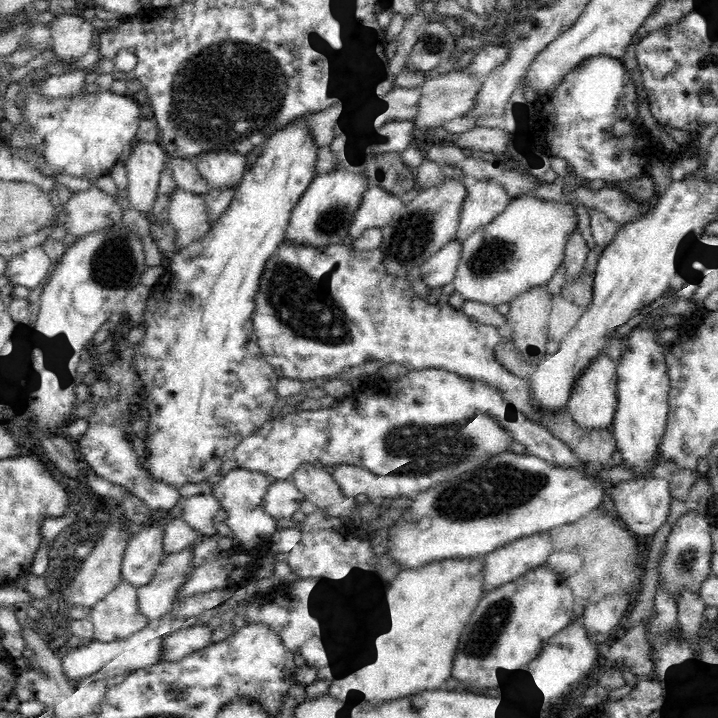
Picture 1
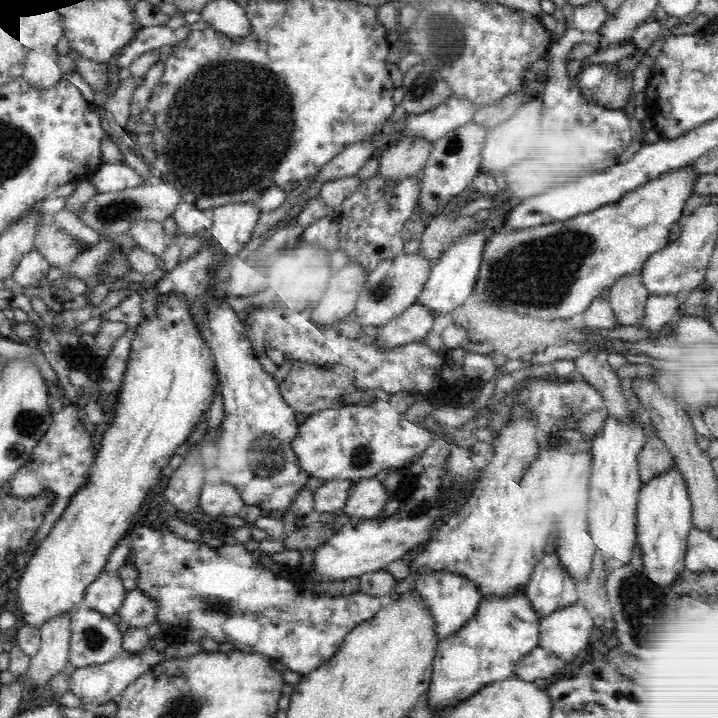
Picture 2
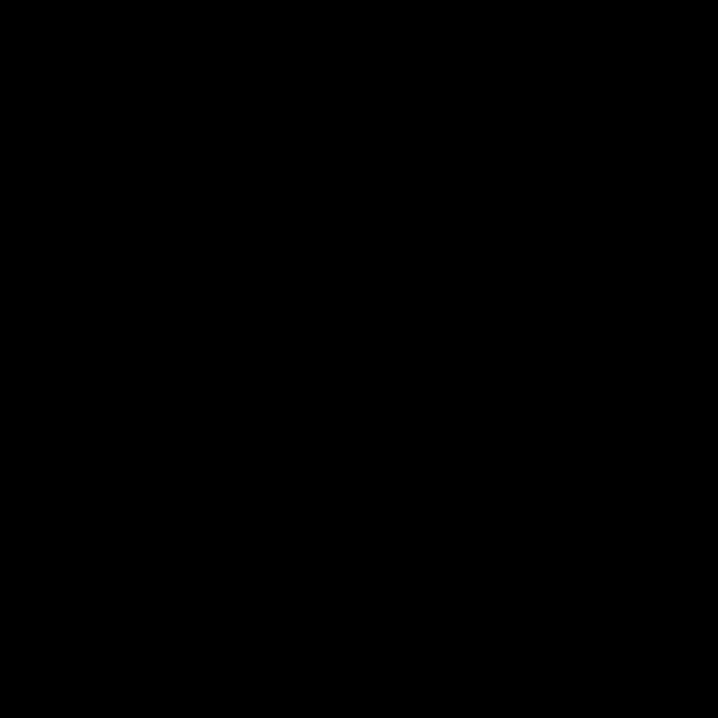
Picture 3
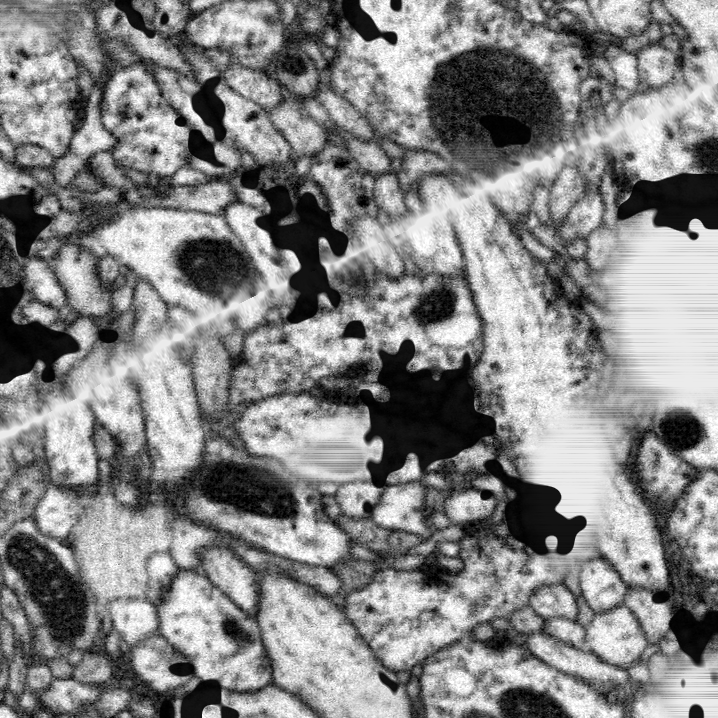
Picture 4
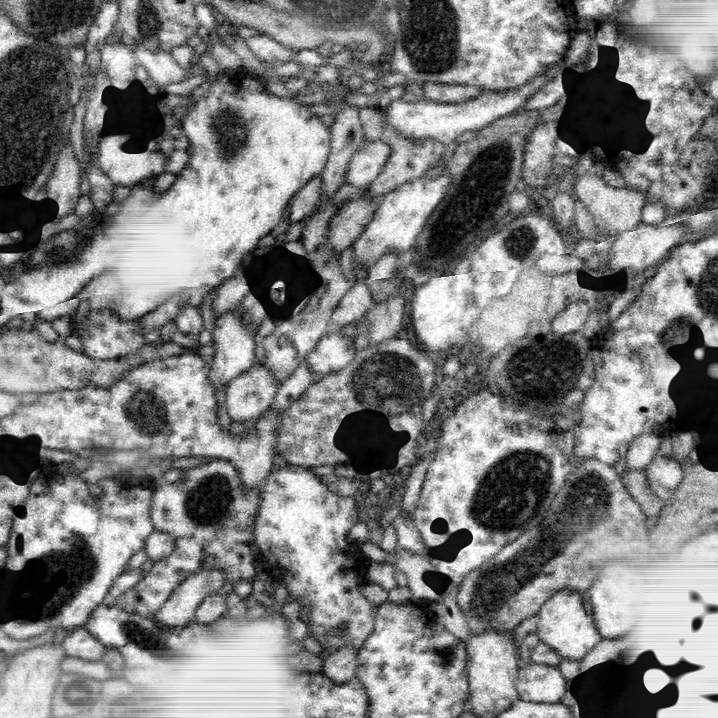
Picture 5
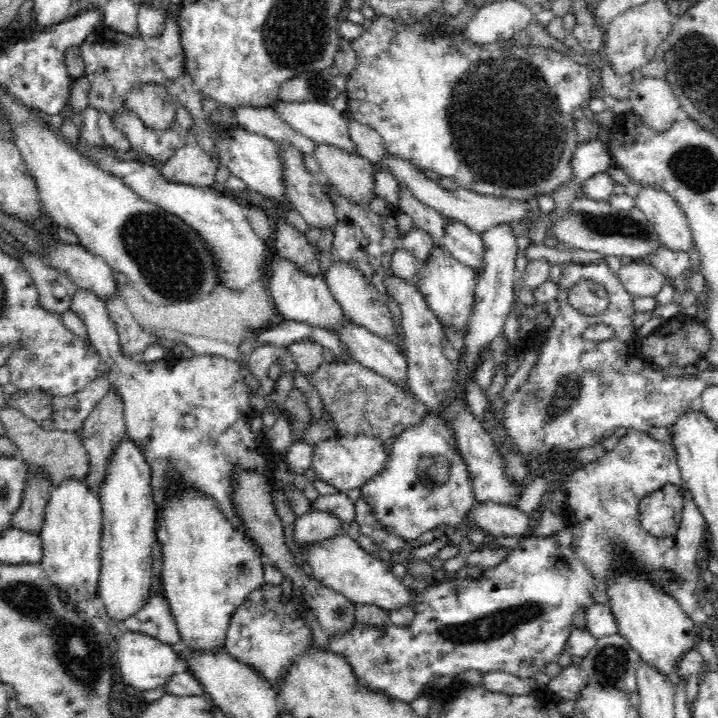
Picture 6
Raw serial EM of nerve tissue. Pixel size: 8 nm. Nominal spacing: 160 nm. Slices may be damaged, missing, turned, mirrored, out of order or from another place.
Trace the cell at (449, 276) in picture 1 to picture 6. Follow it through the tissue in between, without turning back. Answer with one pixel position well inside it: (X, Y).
(377, 354)

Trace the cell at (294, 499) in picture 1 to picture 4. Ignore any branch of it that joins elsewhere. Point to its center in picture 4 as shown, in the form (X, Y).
(464, 508)

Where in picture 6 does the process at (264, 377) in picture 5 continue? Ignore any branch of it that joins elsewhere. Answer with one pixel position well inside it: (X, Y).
(367, 308)

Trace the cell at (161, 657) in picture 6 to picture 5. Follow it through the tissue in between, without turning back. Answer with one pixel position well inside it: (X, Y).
(538, 683)

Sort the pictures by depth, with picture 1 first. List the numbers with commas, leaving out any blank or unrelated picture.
1, 4, 2, 6, 5

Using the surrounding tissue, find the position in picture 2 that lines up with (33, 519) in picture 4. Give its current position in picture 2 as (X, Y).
(708, 536)

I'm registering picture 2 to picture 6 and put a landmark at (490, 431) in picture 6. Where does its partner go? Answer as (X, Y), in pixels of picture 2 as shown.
(211, 418)

